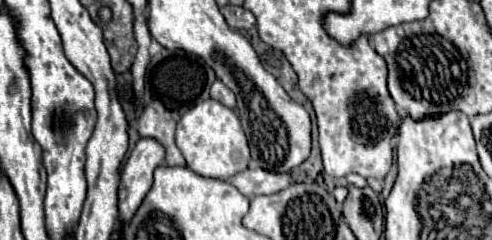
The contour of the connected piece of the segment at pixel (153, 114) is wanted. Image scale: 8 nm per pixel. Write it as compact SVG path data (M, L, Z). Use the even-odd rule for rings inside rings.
M152 100L150 104L144 106L140 118L138 118L138 132L144 138L156 138L158 142L164 144L166 148L166 164L176 164L184 166L184 158L180 150L174 144L174 130L176 130L176 120L172 120L170 110L160 102Z

